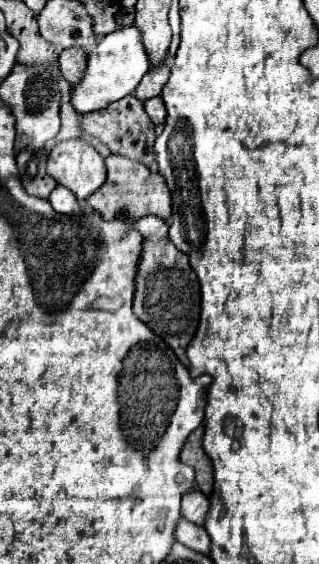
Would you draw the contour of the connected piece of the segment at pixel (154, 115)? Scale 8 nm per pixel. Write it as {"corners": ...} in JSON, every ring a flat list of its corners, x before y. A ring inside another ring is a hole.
{"corners":[[157,96,157,98,149,98,145,100,145,110,151,118,151,122,157,126,157,124,163,124,165,122,165,116,167,116,167,110,163,106,163,100]]}

